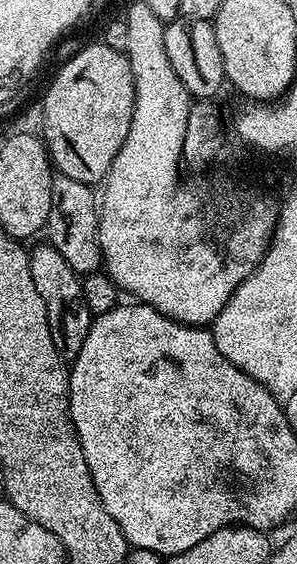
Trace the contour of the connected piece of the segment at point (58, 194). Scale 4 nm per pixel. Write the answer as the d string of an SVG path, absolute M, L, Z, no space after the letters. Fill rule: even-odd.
M58 173L51 177L51 204L45 228L46 242L65 257L65 261L82 277L91 271L100 270L103 254L99 248L99 207L97 195L88 184L73 181Z

